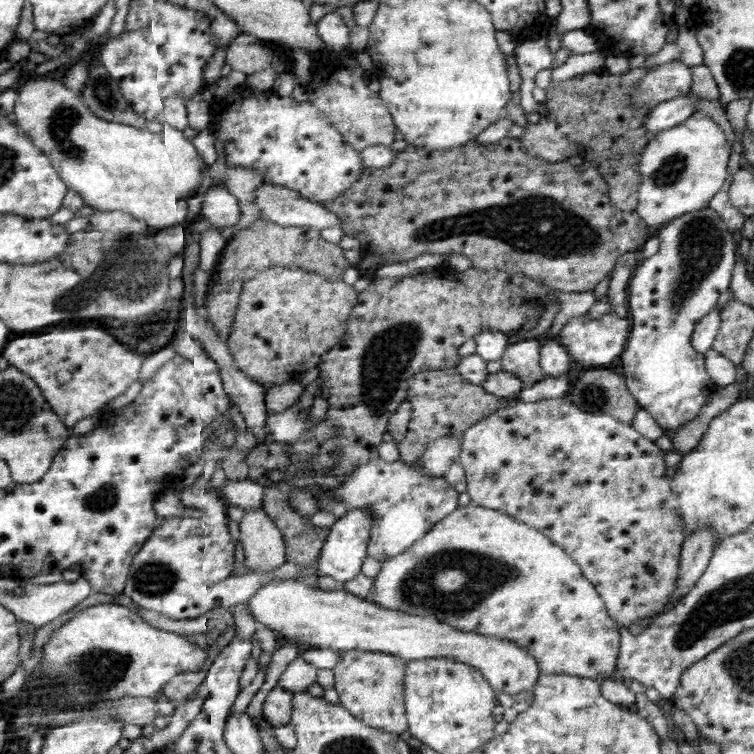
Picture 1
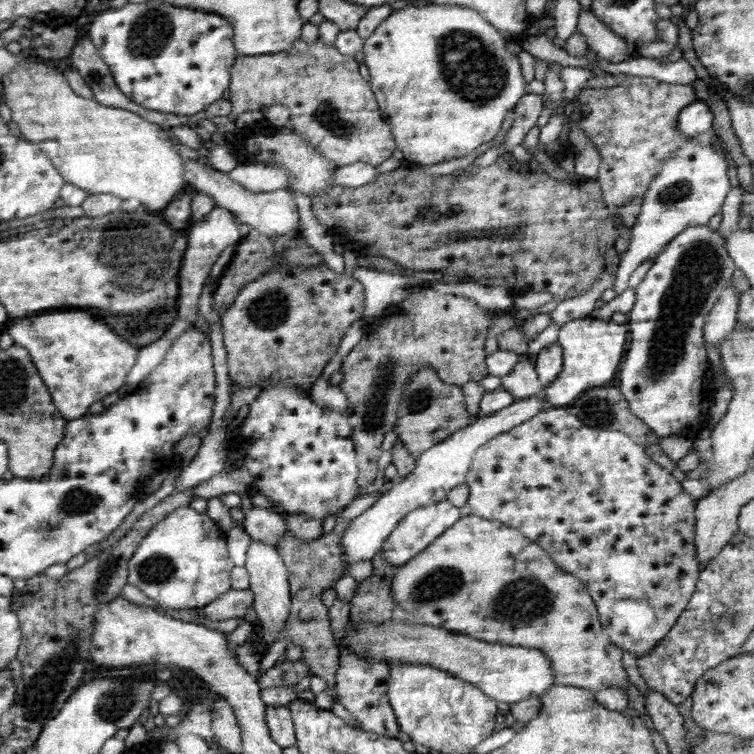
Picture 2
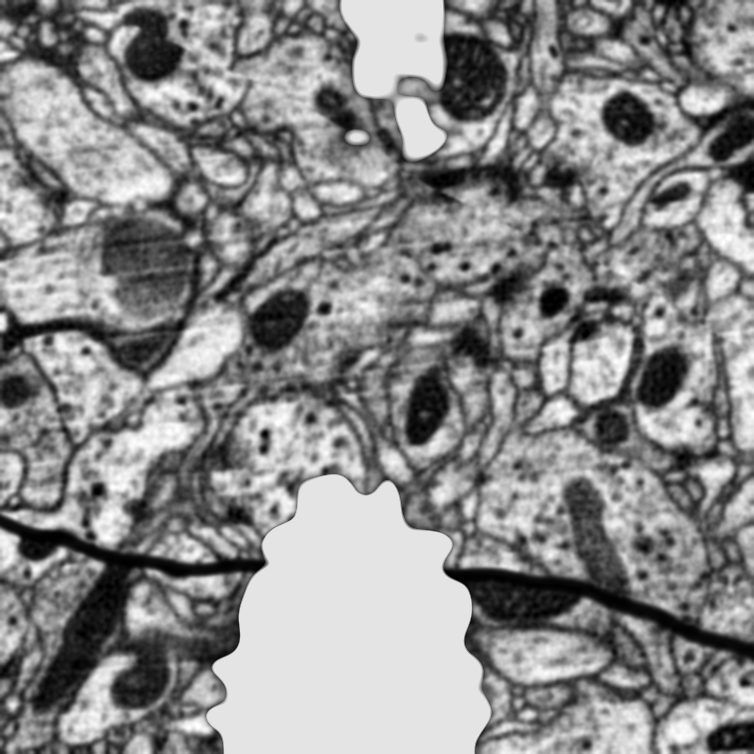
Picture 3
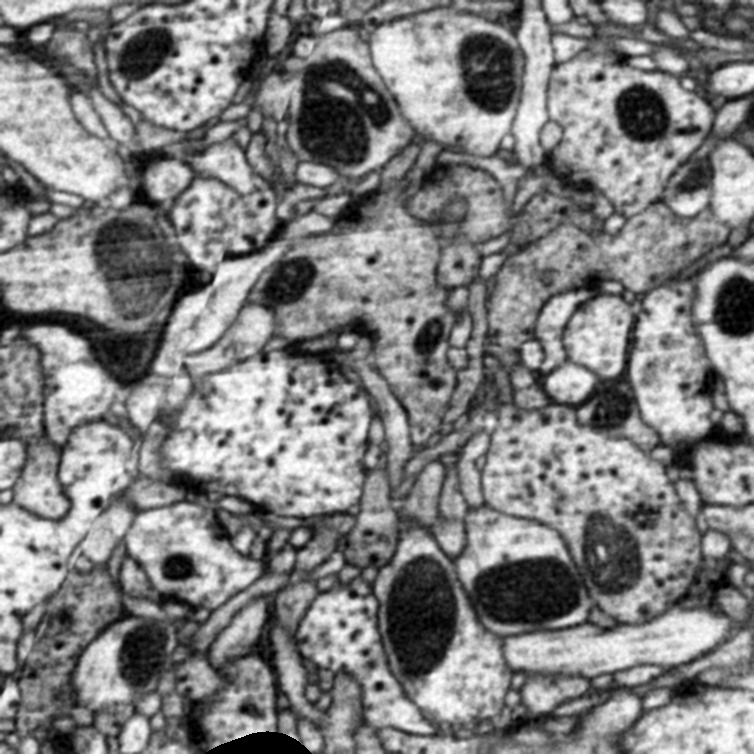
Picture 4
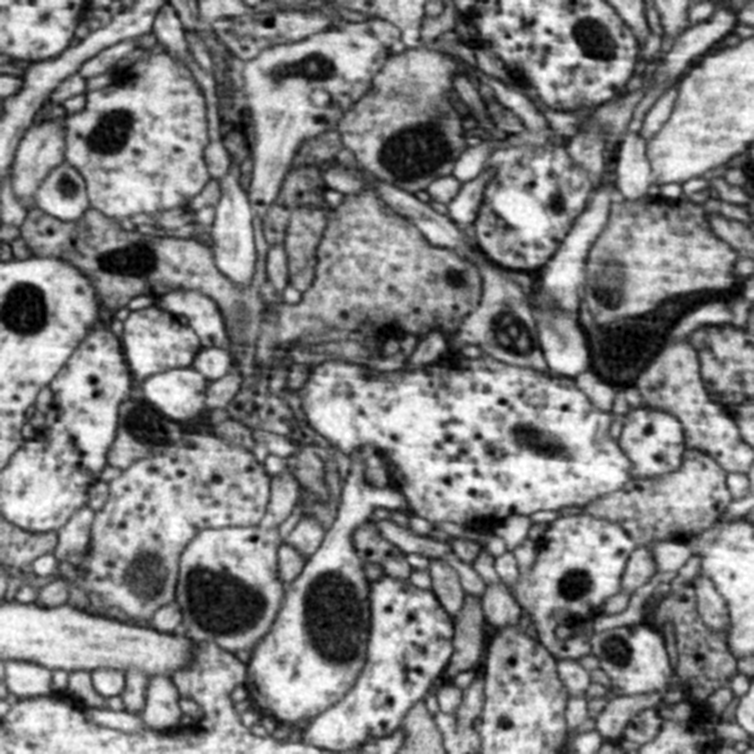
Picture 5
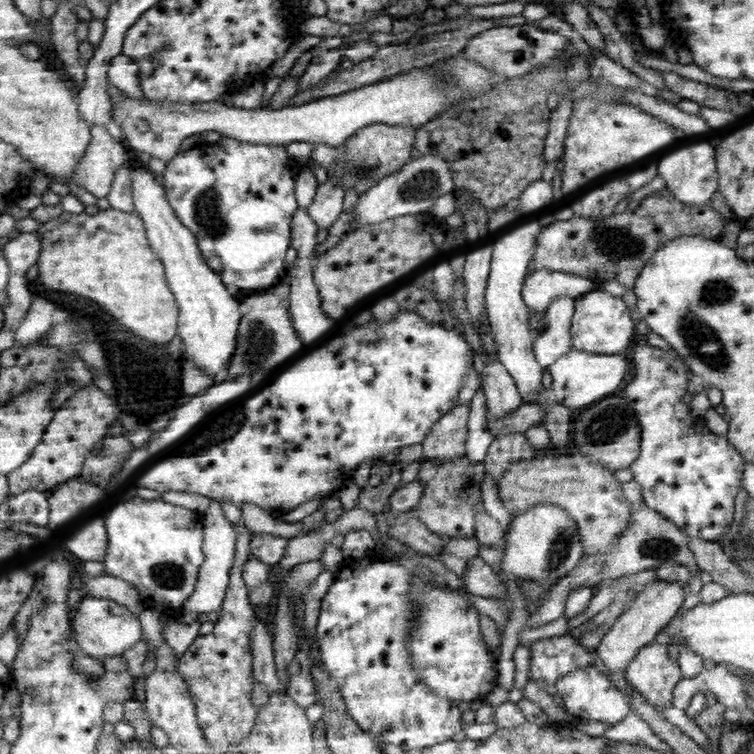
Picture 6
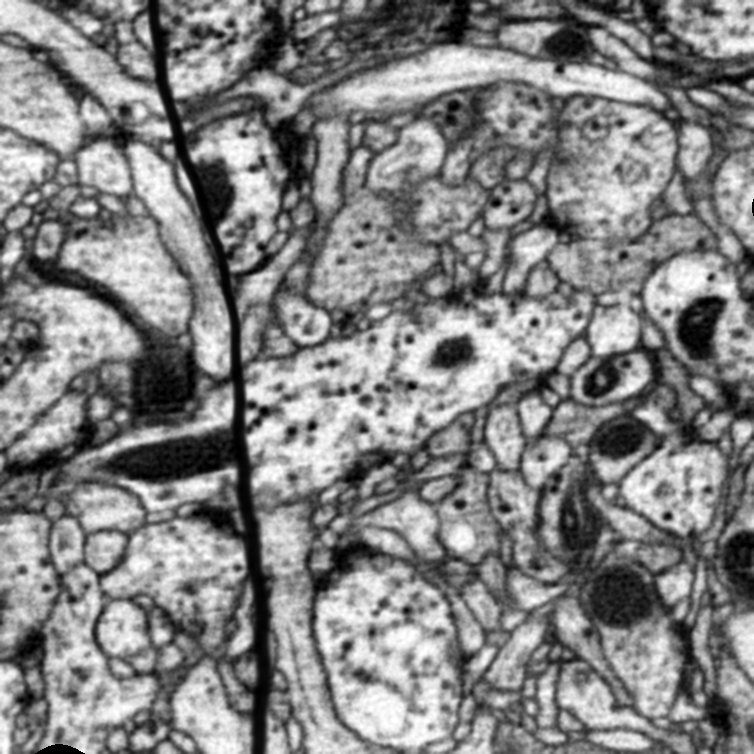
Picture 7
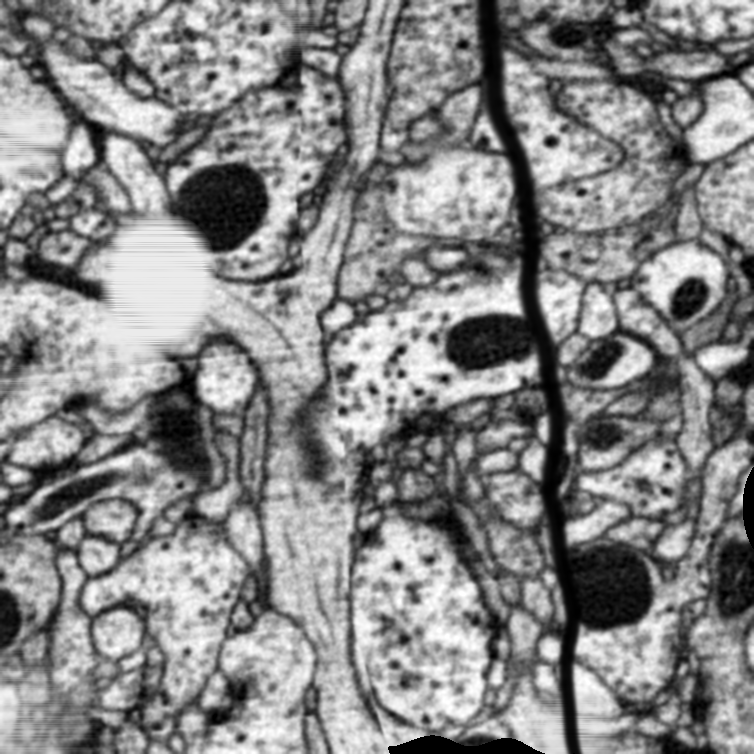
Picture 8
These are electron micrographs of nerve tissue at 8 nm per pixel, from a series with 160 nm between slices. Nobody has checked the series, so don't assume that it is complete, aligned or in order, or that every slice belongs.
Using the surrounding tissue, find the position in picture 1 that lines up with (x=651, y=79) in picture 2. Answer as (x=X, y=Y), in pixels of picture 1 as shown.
(x=650, y=67)

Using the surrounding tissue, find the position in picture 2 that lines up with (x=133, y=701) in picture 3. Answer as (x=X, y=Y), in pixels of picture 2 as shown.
(x=121, y=706)

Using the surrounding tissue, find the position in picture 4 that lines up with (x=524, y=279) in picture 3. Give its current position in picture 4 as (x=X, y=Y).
(x=521, y=255)

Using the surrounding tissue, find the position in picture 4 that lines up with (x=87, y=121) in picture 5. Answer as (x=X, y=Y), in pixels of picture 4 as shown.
(x=672, y=109)

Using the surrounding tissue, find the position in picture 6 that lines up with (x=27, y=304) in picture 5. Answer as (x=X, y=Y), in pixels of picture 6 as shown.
(x=719, y=293)

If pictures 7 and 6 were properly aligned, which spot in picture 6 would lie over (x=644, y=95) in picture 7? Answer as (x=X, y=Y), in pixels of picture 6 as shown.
(x=658, y=112)

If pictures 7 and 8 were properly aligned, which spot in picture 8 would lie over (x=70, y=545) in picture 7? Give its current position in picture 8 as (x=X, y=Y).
(x=67, y=558)

